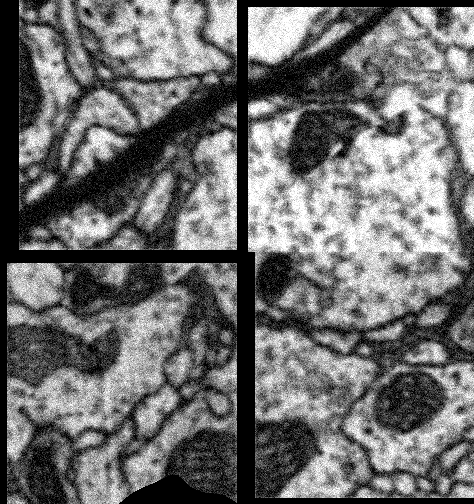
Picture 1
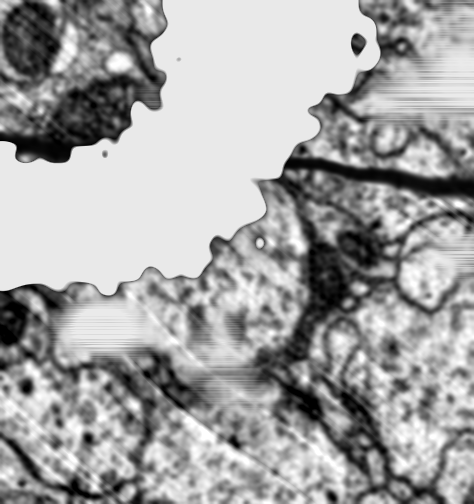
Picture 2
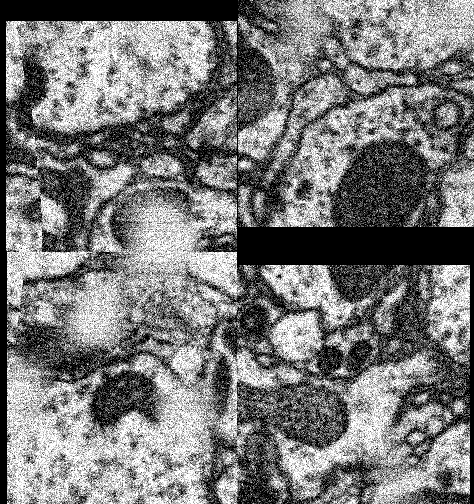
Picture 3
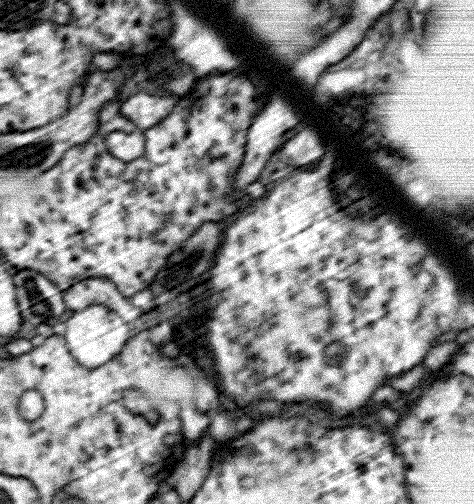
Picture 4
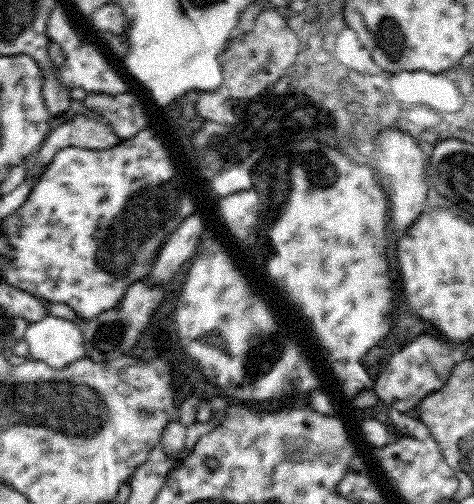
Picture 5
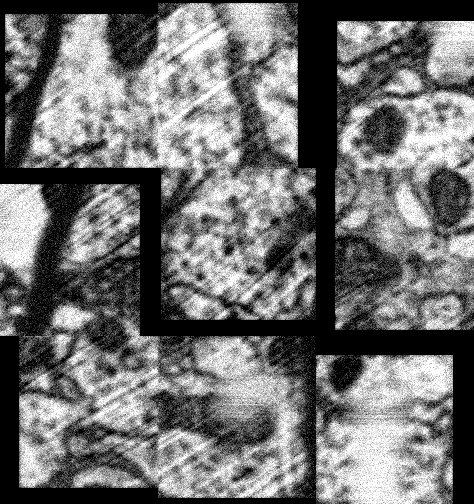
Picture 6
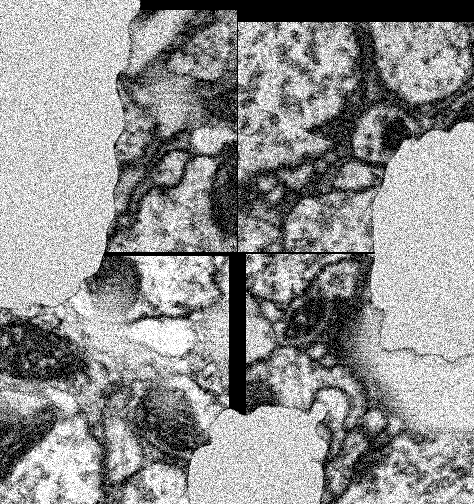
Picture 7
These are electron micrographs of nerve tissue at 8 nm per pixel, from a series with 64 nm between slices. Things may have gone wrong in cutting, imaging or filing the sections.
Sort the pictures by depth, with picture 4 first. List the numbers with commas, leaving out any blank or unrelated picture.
4, 2, 7, 6, 5, 1, 3

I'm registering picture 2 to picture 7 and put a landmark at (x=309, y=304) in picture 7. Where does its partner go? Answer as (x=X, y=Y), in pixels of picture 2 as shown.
(x=361, y=243)

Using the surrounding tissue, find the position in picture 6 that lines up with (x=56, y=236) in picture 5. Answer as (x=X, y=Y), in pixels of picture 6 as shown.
(x=222, y=236)

